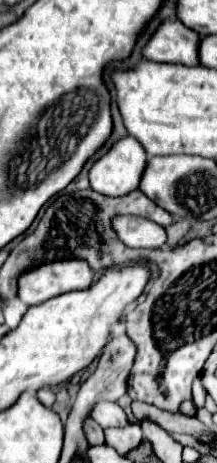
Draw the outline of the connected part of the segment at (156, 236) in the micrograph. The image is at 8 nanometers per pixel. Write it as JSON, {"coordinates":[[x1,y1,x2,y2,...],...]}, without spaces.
{"coordinates":[[115,216,111,228,129,248,163,248,167,244,165,228,141,216]]}

